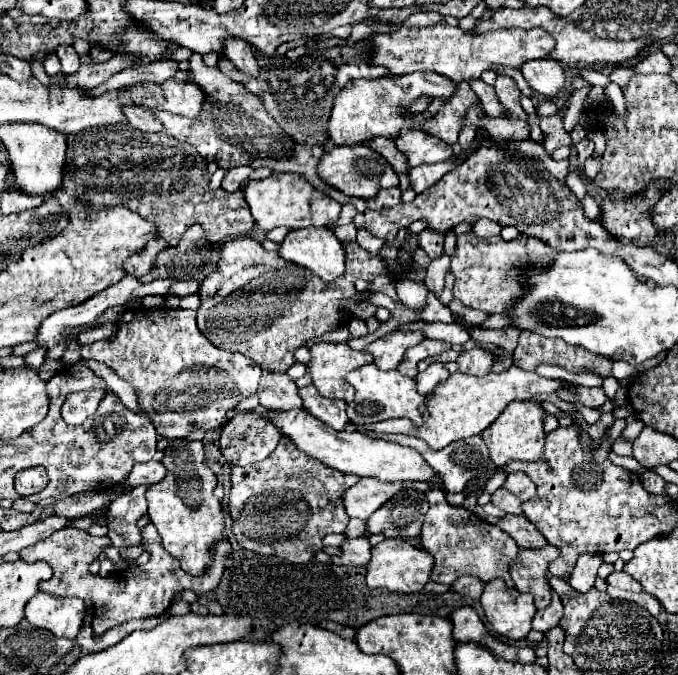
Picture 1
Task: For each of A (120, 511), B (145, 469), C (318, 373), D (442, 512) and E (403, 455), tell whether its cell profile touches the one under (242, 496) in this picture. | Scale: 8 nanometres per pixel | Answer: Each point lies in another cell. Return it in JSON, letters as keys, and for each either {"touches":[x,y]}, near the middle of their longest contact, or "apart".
{"A":"apart","B":"apart","C":"apart","D":"apart","E":{"touches":[318,459]}}

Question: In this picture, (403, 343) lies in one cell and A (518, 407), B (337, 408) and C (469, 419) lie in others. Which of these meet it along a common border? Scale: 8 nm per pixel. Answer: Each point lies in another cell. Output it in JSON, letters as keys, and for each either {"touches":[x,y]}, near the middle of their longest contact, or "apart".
{"A":"apart","B":"apart","C":"apart"}

